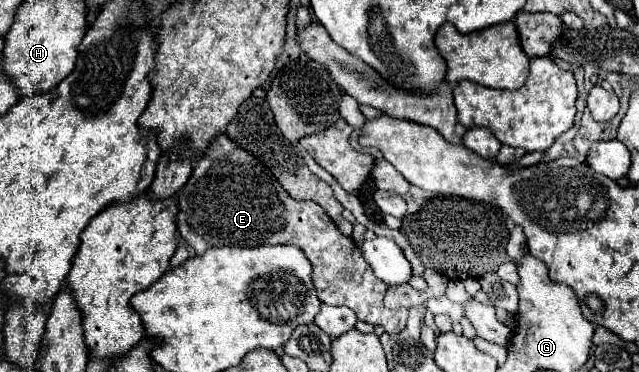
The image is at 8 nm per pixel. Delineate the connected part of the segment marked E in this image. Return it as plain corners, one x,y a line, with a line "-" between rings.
226,133
216,135
208,143
188,183
178,191
178,205
178,233
196,255
202,255
210,247
224,245
296,245
312,263
312,281
322,303
350,307
360,321
382,325
390,335
406,327
408,309
384,309
388,285
376,279
352,237
346,237
320,205
292,199
270,169
246,149
232,143

